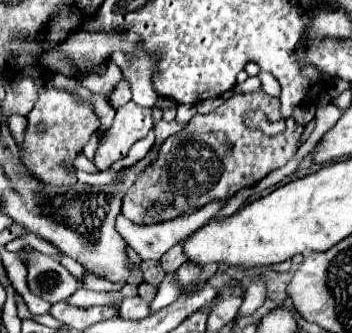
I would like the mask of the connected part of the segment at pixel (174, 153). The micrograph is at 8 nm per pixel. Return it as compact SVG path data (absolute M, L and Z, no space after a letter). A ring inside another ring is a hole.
M263 90L255 94L235 94L225 100L217 110L209 114L195 114L189 124L169 136L159 152L159 160L143 170L139 180L129 188L123 200L123 214L141 224L141 214L155 202L173 204L175 210L161 214L157 222L165 222L177 218L187 212L195 212L203 204L215 198L233 196L243 186L251 186L265 178L269 172L285 166L299 148L301 126L287 118L287 130L279 136L265 136L257 128L249 128L243 120L245 114L261 110L267 114L267 120L281 120L281 104L279 98L267 96ZM183 198L187 202L183 202Z

